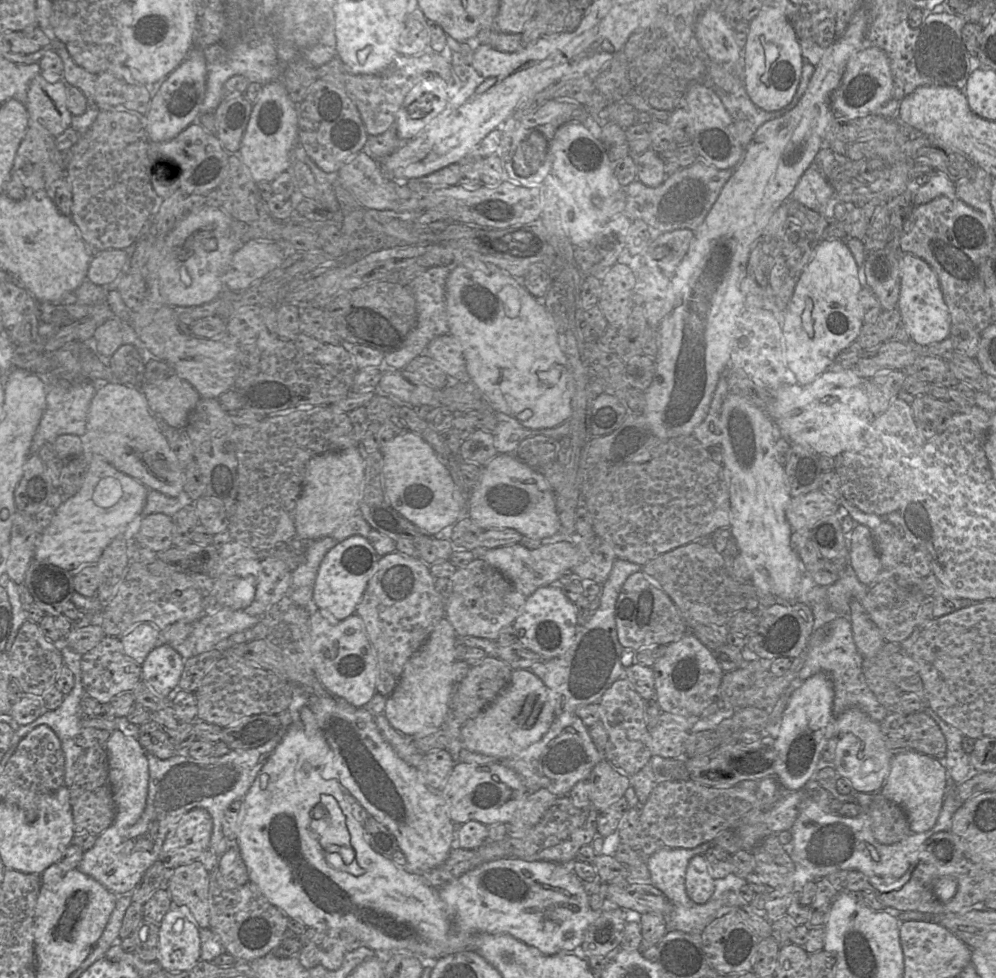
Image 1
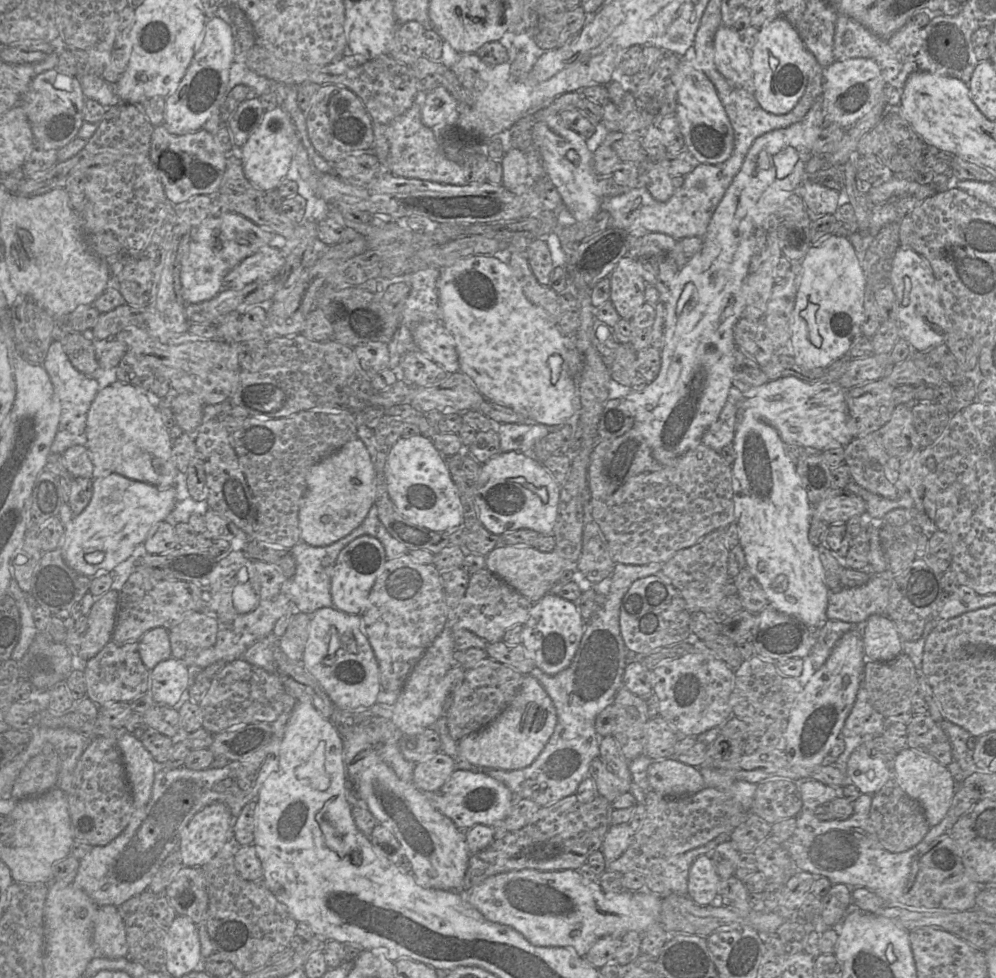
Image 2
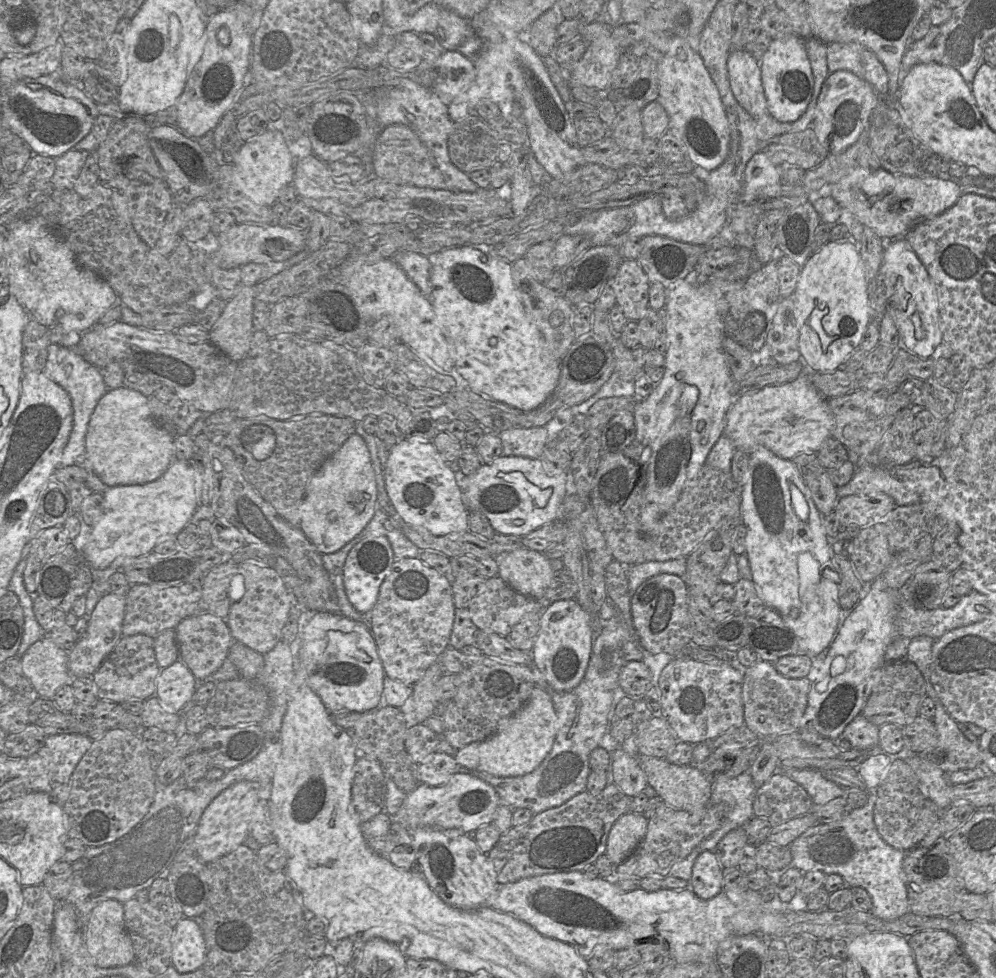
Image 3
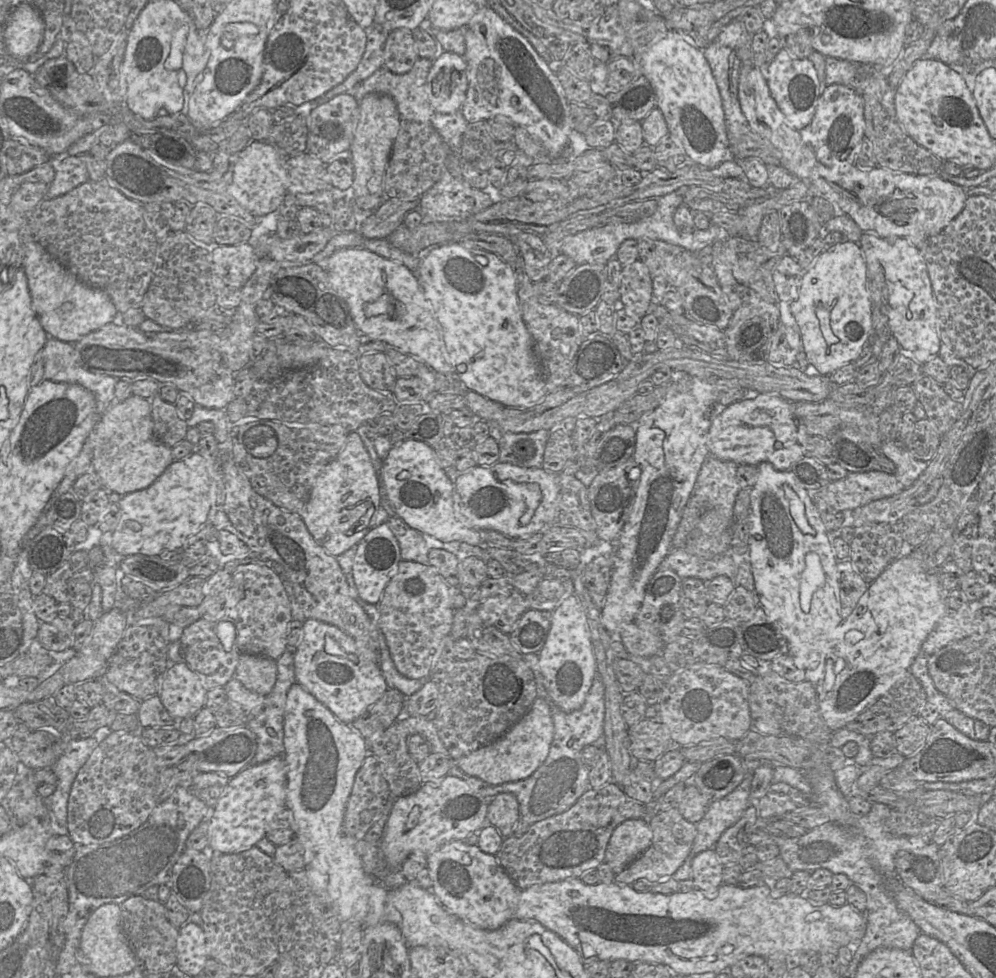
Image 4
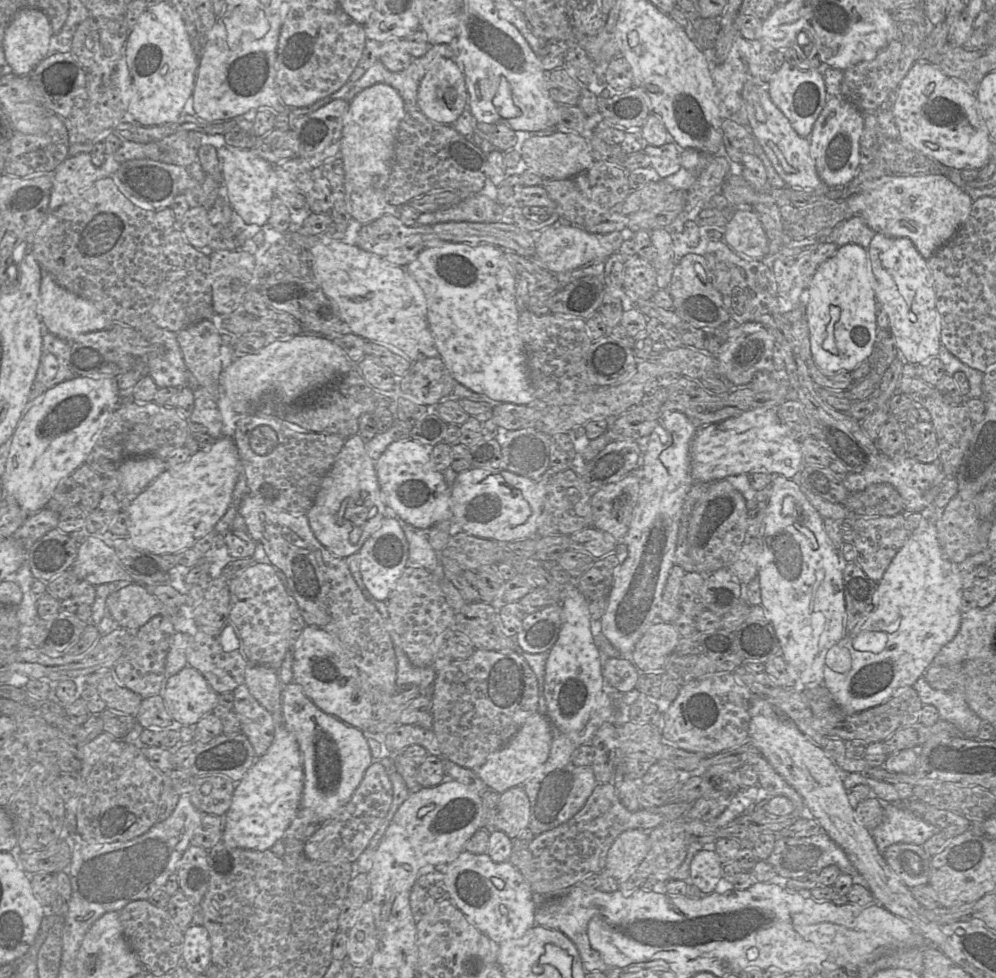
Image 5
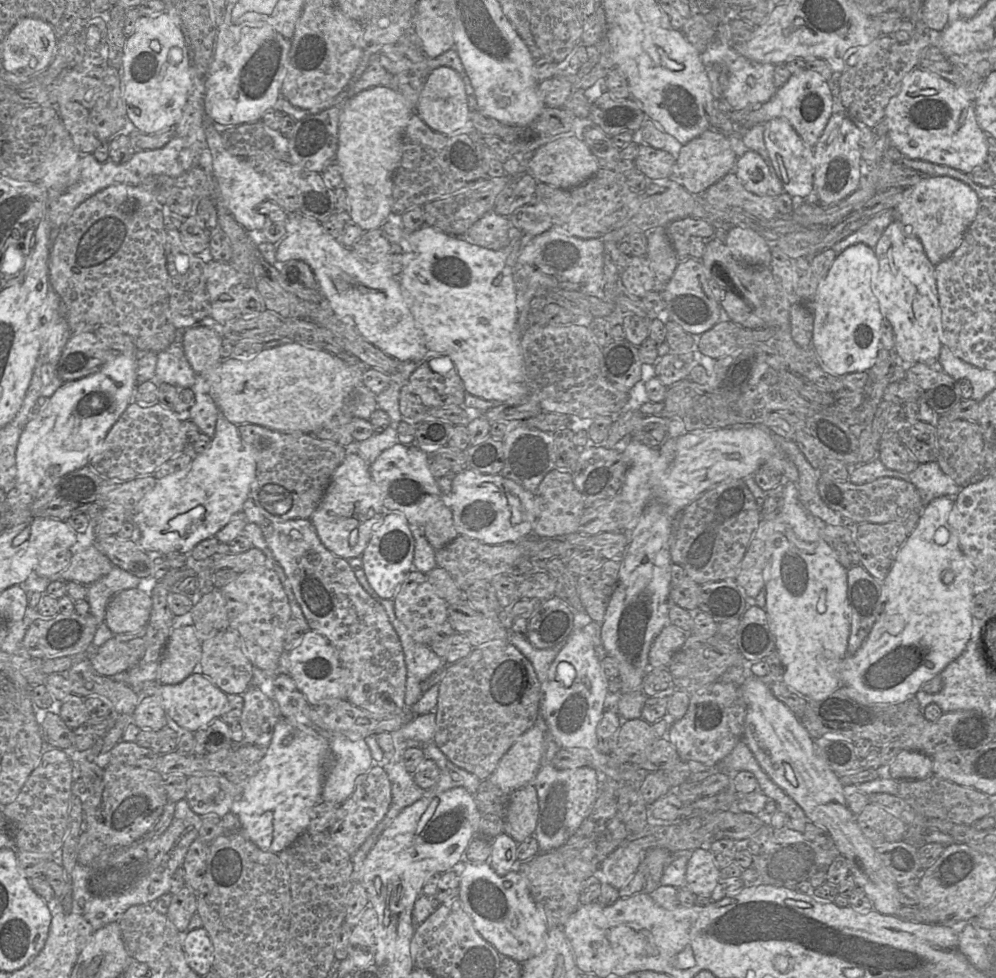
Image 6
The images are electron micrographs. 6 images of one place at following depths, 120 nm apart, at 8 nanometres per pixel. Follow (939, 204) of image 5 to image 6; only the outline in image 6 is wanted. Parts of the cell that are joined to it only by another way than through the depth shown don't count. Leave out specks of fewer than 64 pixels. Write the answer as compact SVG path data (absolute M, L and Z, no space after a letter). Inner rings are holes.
M926 176L903 191L900 202L894 208L895 221L911 228L911 232L921 241L928 259L936 266L960 246L967 229L976 217L979 202L976 192L960 180L949 176Z

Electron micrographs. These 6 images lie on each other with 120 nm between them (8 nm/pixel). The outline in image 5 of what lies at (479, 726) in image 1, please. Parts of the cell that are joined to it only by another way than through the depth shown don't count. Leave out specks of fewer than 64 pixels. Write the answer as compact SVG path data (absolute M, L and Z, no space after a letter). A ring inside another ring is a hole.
M537 711L526 719L504 746L491 753L484 764L474 771L488 788L498 794L513 787L522 787L532 772L548 759L551 741L551 723L546 716Z

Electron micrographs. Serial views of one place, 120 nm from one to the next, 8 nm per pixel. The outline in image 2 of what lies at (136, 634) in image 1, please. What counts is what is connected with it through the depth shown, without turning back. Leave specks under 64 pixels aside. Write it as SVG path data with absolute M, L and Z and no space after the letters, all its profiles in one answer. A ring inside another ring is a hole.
M153 628L138 641L139 655L148 670L158 663L172 657L169 631L165 628Z

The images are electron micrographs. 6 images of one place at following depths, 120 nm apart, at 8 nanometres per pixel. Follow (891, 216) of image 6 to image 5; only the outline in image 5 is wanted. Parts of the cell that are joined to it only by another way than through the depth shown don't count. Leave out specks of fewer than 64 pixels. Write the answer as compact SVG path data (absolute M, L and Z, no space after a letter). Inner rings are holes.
M855 215L835 226L825 238L838 247L857 244L867 249L875 234L876 232L866 224L860 215Z

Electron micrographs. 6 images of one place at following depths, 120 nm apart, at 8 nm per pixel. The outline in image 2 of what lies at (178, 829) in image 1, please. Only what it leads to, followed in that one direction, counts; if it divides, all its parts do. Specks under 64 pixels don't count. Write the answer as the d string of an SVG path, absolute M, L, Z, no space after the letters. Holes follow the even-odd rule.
M222 802L199 810L182 832L178 849L183 867L204 867L233 838L234 817Z

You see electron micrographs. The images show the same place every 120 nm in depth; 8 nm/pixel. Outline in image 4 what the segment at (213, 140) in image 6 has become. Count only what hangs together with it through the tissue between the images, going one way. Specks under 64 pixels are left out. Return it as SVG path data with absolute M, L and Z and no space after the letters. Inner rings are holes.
M252 140L239 153L232 156L232 164L223 179L230 185L235 200L254 217L262 217L277 210L287 194L288 171L286 158L267 141Z

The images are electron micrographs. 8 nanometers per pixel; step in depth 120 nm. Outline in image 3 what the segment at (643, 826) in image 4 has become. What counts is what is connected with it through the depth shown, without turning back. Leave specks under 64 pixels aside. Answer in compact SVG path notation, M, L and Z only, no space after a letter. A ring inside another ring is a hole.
M639 813L621 815L611 827L605 855L614 864L622 863L638 846L647 829L648 819Z

